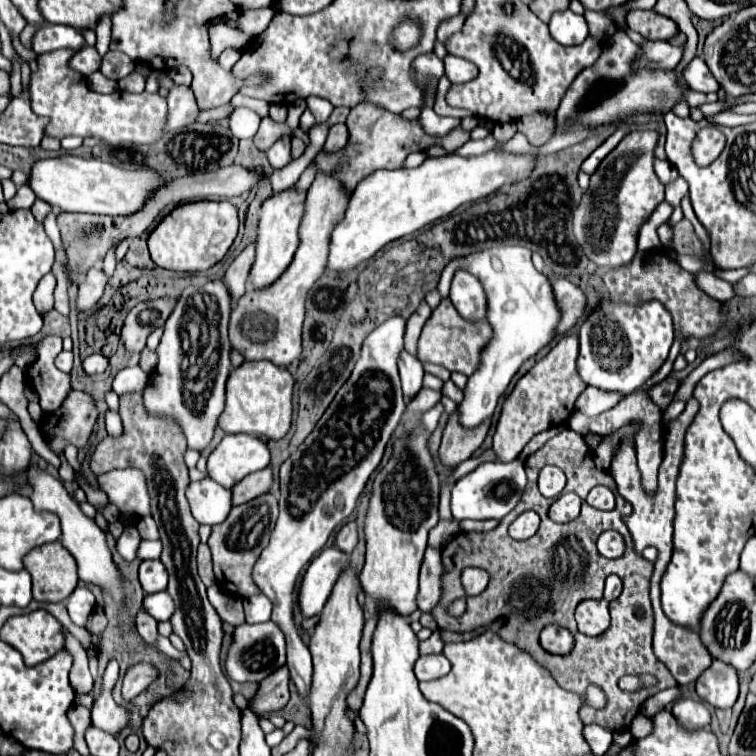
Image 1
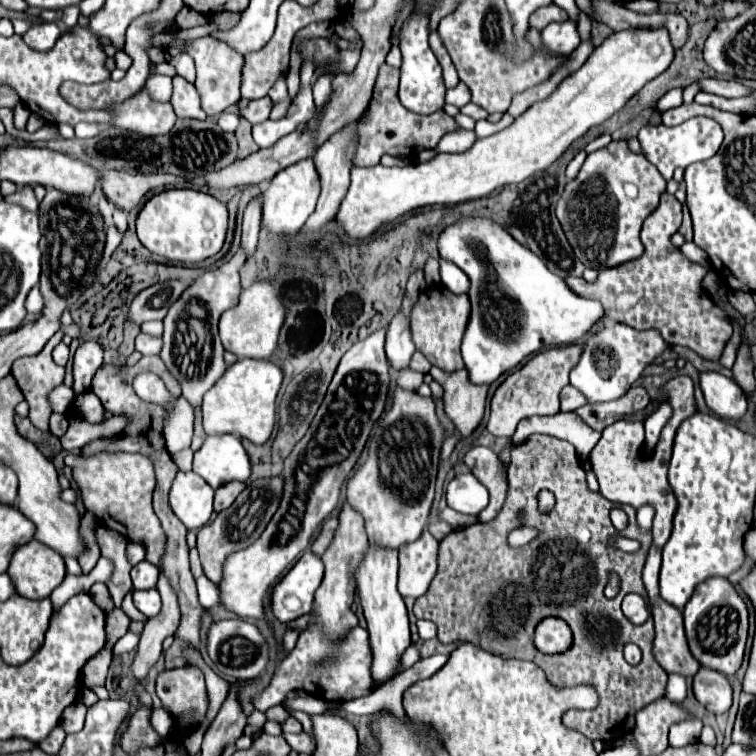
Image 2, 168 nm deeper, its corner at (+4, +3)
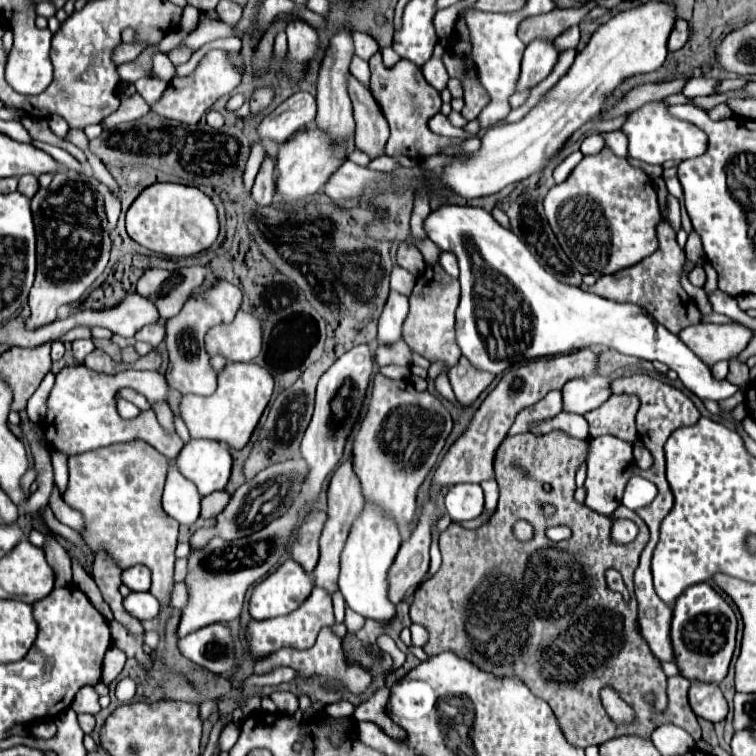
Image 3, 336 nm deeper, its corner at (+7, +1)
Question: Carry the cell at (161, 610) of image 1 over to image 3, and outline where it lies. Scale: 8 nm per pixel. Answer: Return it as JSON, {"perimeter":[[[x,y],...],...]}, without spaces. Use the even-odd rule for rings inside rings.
{"perimeter":[[[131,592],[123,600],[123,606],[131,616],[135,616],[141,622],[151,620],[159,614],[159,602],[149,592]]]}

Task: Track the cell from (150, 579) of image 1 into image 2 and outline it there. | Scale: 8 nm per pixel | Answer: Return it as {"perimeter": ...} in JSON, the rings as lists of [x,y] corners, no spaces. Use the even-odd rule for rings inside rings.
{"perimeter":[[[142,560],[140,564],[136,564],[136,566],[132,568],[132,582],[134,582],[134,590],[156,588],[156,582],[158,582],[158,568],[152,566],[150,562]]]}

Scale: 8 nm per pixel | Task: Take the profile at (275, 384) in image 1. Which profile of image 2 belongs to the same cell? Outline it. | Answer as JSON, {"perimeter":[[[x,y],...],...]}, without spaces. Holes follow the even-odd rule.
{"perimeter":[[[238,360],[202,398],[202,426],[206,434],[236,434],[254,444],[264,444],[276,424],[276,394],[282,370],[268,360]]]}

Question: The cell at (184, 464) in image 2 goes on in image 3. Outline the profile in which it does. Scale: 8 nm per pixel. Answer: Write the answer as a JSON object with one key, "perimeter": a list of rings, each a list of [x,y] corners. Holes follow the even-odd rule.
{"perimeter":[[[159,402],[159,404],[153,406],[153,410],[156,413],[158,422],[163,428],[166,428],[169,432],[175,431],[173,423],[174,414],[168,404]]]}

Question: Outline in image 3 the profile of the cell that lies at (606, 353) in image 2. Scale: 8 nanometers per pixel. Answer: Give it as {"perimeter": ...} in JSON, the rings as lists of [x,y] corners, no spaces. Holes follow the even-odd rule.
{"perimeter":[[[595,372],[595,376],[583,376],[569,380],[563,386],[563,410],[585,414],[593,408],[599,408],[611,396],[611,376]]]}

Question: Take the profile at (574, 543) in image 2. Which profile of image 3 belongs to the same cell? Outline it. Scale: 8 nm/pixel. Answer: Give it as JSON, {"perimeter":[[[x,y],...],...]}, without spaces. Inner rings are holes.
{"perimeter":[[[527,432],[505,438],[495,456],[495,476],[501,488],[497,510],[489,522],[477,530],[451,524],[445,532],[441,532],[441,568],[433,578],[415,590],[415,600],[409,610],[411,620],[429,630],[429,642],[423,646],[429,656],[455,652],[457,656],[469,658],[481,670],[499,678],[521,678],[535,696],[543,698],[551,706],[565,738],[579,748],[587,748],[591,744],[599,746],[623,734],[649,736],[655,728],[651,722],[653,708],[661,710],[667,706],[667,676],[661,668],[661,662],[649,652],[649,646],[639,632],[637,600],[633,594],[633,572],[649,540],[649,528],[633,510],[625,506],[619,506],[611,516],[605,516],[591,512],[591,508],[575,500],[575,472],[577,466],[585,462],[585,454],[587,442],[565,436],[563,432],[551,432],[545,436],[533,436]],[[541,504],[551,504],[555,512],[545,516]],[[617,518],[629,518],[639,526],[635,542],[615,544],[611,540],[613,520]],[[517,520],[525,520],[533,526],[535,534],[531,540],[519,542],[513,536],[513,526]],[[549,526],[569,526],[571,538],[551,542],[545,536],[545,528]],[[607,568],[621,572],[631,596],[629,604],[625,604],[619,592],[611,592],[607,588]],[[607,686],[613,688],[619,698],[635,710],[633,724],[613,724],[599,698],[599,692]],[[647,694],[655,696],[653,706],[647,702]]]}

